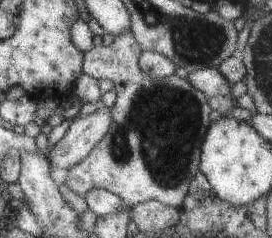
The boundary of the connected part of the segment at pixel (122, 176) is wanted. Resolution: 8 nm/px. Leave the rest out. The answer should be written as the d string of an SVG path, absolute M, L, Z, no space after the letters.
M126 31L114 38L108 46L93 45L84 55L83 73L90 77L104 78L114 82L117 99L112 106L112 123L102 139L88 152L88 155L73 165L66 173L66 182L76 195L85 197L86 191L104 189L114 193L129 206L158 199L164 205L180 208L189 193L190 182L200 172L201 145L210 122L208 96L190 85L187 79L172 74L162 79L146 75L138 65L142 48L132 31Z

